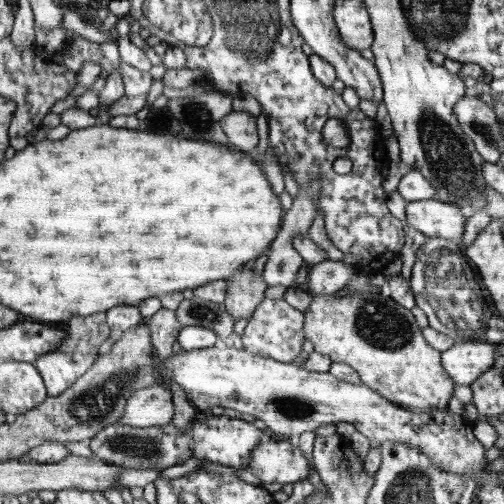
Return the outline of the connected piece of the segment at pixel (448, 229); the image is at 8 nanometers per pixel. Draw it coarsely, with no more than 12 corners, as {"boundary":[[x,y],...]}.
{"boundary":[[406,201],[408,224],[427,238],[462,238],[467,209]]}

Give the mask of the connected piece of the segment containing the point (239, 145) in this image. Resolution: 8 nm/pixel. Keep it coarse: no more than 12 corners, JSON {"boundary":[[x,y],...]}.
{"boundary":[[230,110],[220,118],[231,150],[254,154],[256,118]]}

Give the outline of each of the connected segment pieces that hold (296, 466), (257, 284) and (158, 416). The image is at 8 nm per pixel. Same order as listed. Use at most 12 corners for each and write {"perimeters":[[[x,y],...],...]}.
{"perimeters":[[[288,440],[261,442],[247,469],[264,483],[308,480],[311,463]],[[248,263],[226,282],[228,313],[249,320],[265,299],[263,275]],[[136,390],[118,422],[146,428],[174,418],[172,391]]]}

